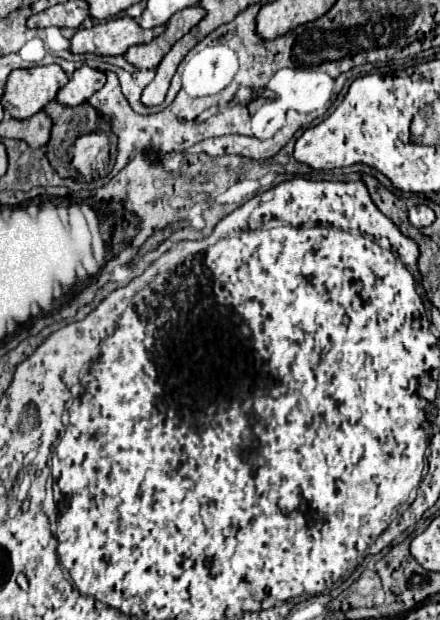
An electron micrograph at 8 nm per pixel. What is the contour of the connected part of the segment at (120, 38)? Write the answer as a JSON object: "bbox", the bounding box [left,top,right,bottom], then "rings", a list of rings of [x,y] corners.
{"bbox":[70,18,164,56],"rings":[[[118,18],[96,24],[92,28],[80,28],[70,40],[72,54],[98,54],[98,56],[122,56],[134,44],[148,44],[164,32],[164,26],[144,30],[134,18]]]}

